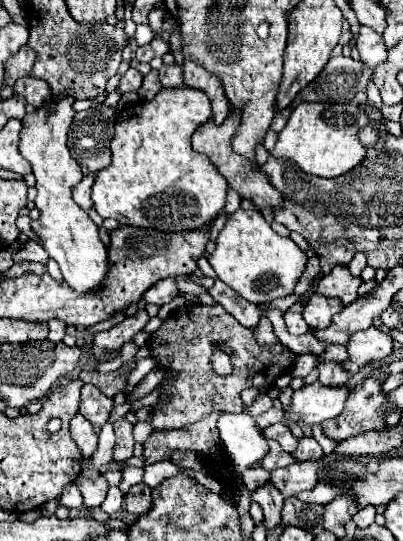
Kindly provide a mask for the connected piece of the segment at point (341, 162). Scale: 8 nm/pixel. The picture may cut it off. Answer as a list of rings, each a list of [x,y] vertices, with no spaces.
[[[302,102],[292,110],[288,124],[278,134],[272,154],[278,158],[294,160],[308,174],[338,178],[358,166],[366,156],[366,148],[360,146],[356,138],[356,132],[366,124],[366,120],[366,112],[362,112],[354,104]]]

